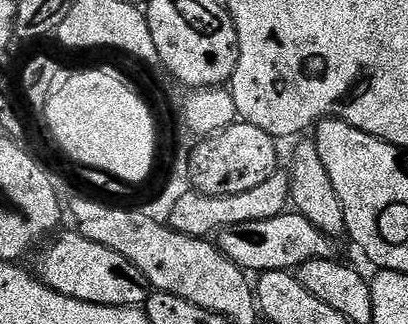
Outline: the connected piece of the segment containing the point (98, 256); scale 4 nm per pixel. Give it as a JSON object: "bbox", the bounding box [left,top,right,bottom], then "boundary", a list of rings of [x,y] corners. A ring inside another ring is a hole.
{"bbox":[36,230,152,308],"boundary":[[[74,230],[57,236],[55,235],[53,237],[55,240],[51,239],[41,249],[43,252],[38,256],[36,276],[43,284],[80,302],[117,308],[137,308],[145,305],[152,291],[151,284],[146,280],[145,274],[141,273],[128,258],[122,257],[108,246],[83,240]]]}

